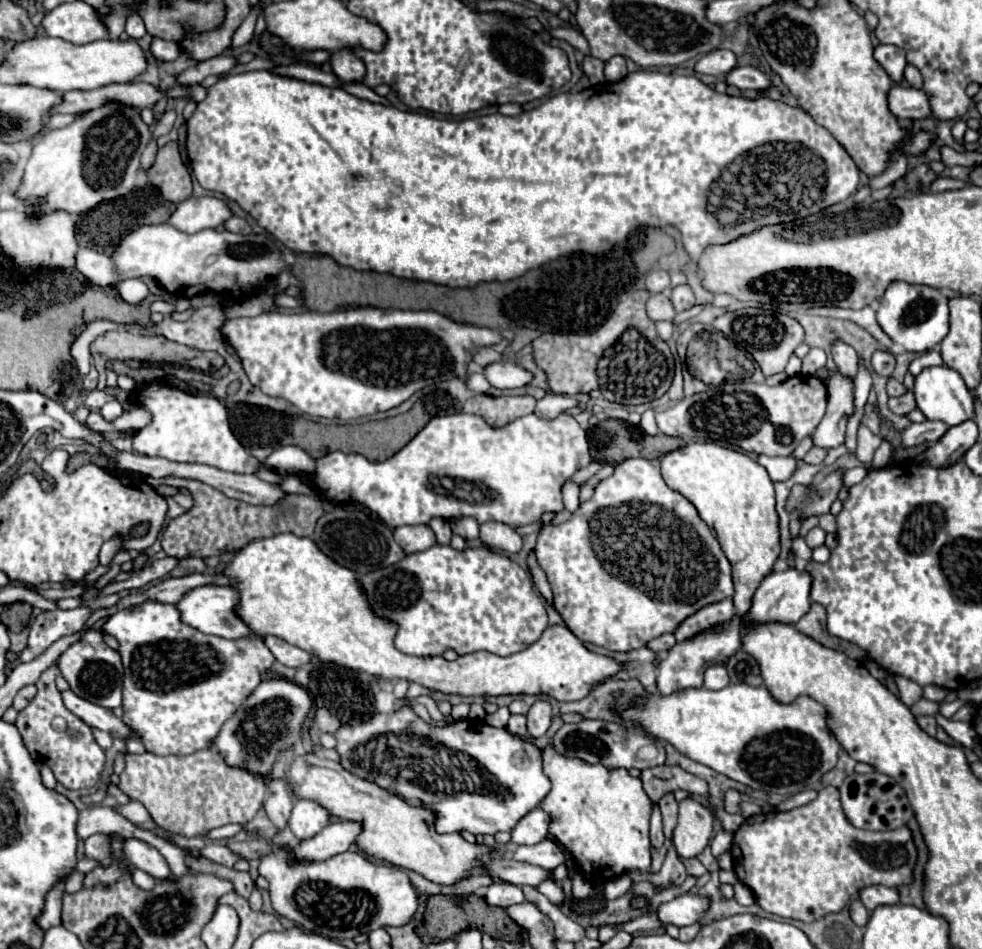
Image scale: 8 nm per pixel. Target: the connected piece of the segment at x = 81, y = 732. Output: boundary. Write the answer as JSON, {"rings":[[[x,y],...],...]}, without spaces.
{"rings":[[[56,664],[50,666],[46,672],[42,672],[40,680],[36,682],[38,694],[24,710],[18,712],[16,728],[24,738],[24,746],[28,748],[30,756],[36,758],[40,764],[46,764],[64,788],[68,790],[92,788],[98,786],[100,776],[104,772],[106,752],[96,744],[92,736],[92,728],[84,724],[78,716],[68,712],[68,708],[64,706],[62,694],[56,688],[58,674],[60,670]]]}

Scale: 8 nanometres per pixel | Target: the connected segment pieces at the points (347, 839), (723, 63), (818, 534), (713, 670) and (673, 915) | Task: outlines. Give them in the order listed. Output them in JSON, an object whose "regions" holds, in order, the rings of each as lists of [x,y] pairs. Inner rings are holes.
{"regions":[[[[354,820],[332,822],[314,838],[302,840],[292,850],[292,854],[294,858],[302,858],[302,860],[328,860],[336,854],[346,852],[362,834],[362,830],[364,830],[362,822],[354,822]]],[[[714,50],[708,52],[706,56],[702,56],[694,70],[698,74],[710,74],[710,76],[724,76],[726,72],[730,72],[736,66],[736,54],[730,50]]],[[[816,526],[816,528],[812,528],[812,530],[806,534],[806,544],[808,544],[810,548],[818,548],[818,546],[824,544],[824,536],[826,536],[826,532]]],[[[716,664],[716,666],[708,666],[704,672],[704,688],[710,690],[720,690],[728,686],[728,672],[724,664]]],[[[684,894],[670,902],[664,902],[656,908],[656,916],[662,924],[674,924],[678,928],[694,924],[706,912],[708,900],[696,894]]]]}

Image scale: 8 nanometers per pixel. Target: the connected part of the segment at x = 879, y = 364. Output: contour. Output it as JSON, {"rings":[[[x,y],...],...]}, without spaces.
{"rings":[[[882,350],[874,352],[874,356],[872,356],[872,368],[874,368],[880,376],[884,376],[884,374],[892,374],[892,364],[896,364],[892,354],[882,352]]]}

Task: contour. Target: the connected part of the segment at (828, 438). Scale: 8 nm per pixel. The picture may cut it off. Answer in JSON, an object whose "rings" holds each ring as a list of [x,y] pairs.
{"rings":[[[838,370],[828,380],[828,408],[816,428],[814,446],[836,448],[846,440],[848,418],[854,414],[854,382]]]}

